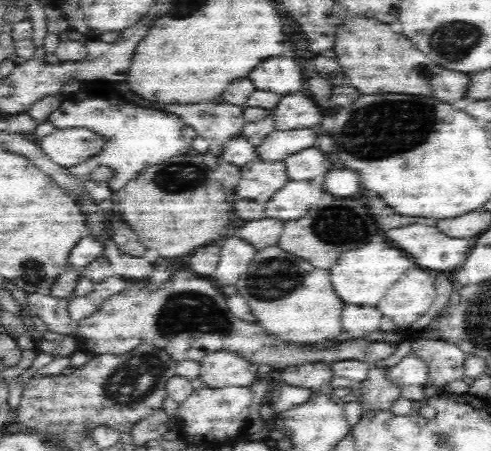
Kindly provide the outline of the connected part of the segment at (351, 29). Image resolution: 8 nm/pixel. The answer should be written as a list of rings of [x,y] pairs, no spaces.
[[[365,17],[346,20],[337,27],[333,47],[353,87],[365,93],[373,93],[375,89],[379,89],[387,93],[427,95],[443,103],[457,103],[467,95],[471,83],[470,74],[435,65],[425,53],[417,51],[407,37],[397,33],[396,26]]]

